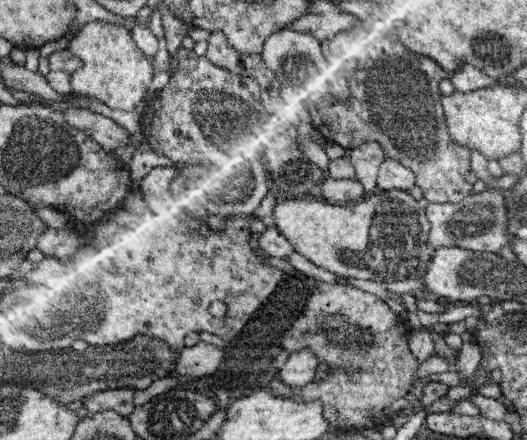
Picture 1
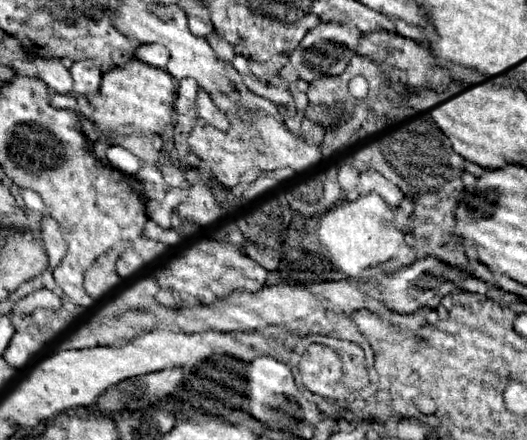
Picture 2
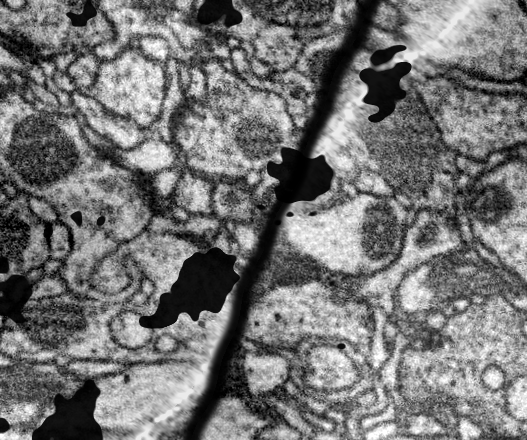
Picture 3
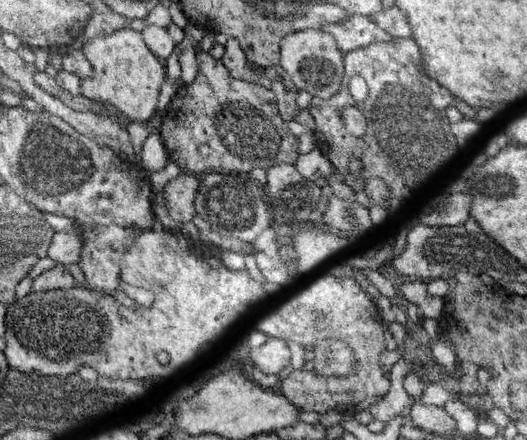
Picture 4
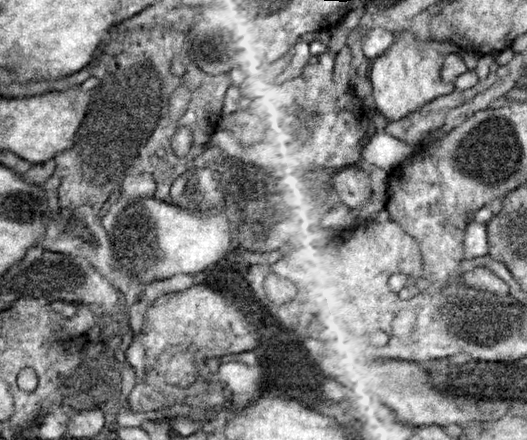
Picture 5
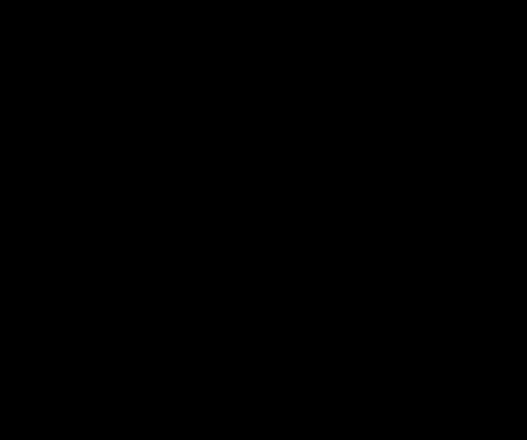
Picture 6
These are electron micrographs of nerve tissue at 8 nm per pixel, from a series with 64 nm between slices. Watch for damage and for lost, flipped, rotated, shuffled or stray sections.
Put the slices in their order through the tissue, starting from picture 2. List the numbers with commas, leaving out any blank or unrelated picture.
2, 3, 5, 4, 1

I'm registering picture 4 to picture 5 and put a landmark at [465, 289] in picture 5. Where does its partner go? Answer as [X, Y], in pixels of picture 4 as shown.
[71, 294]

